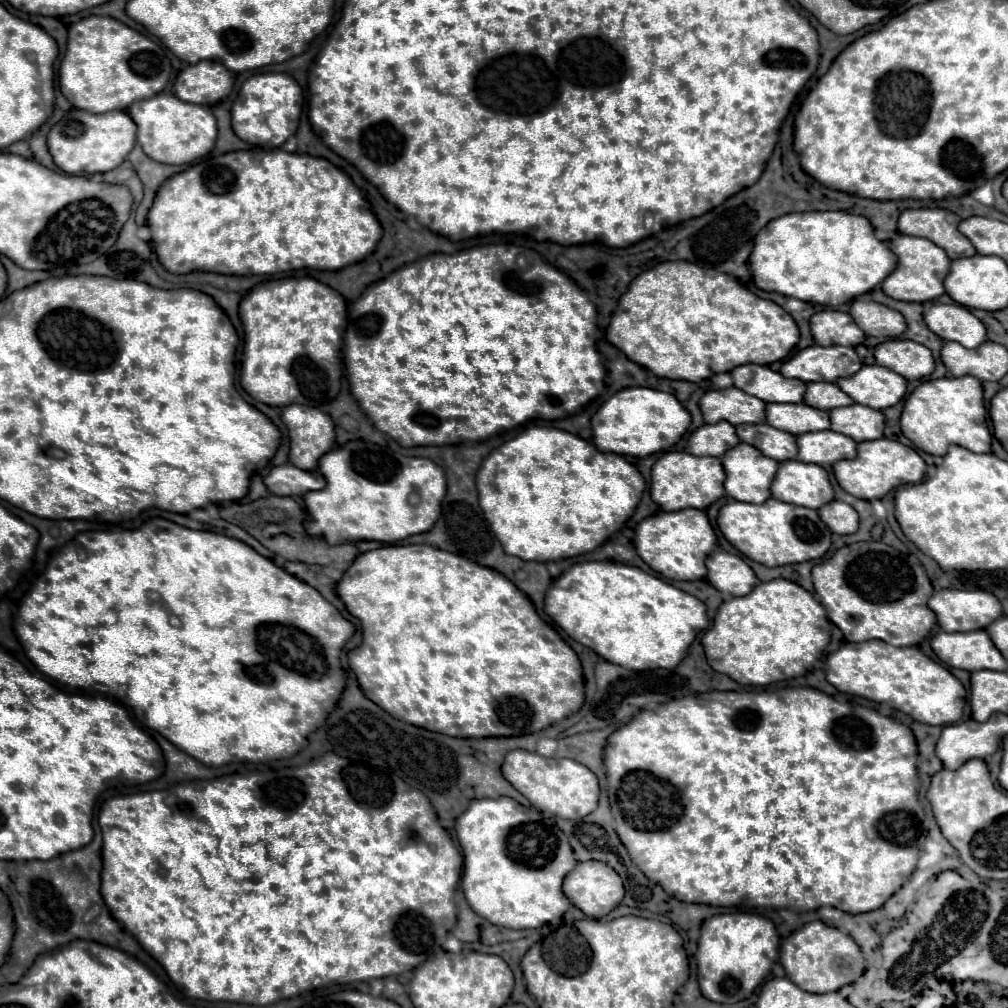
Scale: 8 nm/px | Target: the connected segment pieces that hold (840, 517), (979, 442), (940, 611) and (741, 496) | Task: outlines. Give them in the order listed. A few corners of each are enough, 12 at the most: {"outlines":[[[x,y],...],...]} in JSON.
{"outlines":[[[840,500],[818,510],[836,534],[858,530],[858,512]],[[922,382],[900,430],[944,456],[952,444],[990,452],[982,382]],[[938,590],[928,608],[948,632],[982,630],[1002,616],[984,590]],[[740,442],[722,456],[730,498],[770,498],[776,460]]]}

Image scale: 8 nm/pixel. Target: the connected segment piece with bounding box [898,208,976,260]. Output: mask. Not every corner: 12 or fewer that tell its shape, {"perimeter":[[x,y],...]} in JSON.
{"perimeter":[[942,208],[904,210],[898,230],[936,242],[948,258],[974,256],[960,216]]}

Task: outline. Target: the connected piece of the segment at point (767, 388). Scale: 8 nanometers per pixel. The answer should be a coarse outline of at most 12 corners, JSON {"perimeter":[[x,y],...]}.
{"perimeter":[[768,365],[730,372],[734,386],[764,402],[802,402],[806,384]]}

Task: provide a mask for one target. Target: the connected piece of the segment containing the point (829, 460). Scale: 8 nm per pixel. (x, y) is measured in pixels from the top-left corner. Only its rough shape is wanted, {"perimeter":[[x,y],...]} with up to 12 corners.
{"perimeter":[[834,430],[796,436],[798,460],[834,464],[856,442]]}

